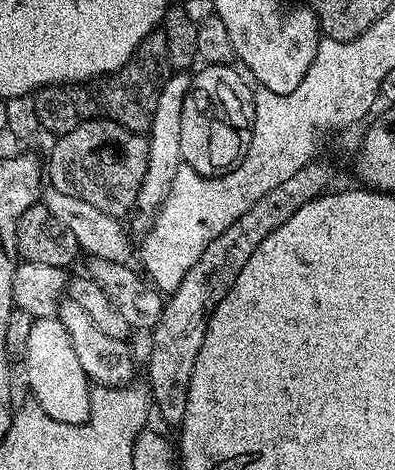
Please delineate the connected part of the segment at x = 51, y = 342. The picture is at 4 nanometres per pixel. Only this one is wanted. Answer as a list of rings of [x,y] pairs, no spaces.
[[[54,316],[35,320],[28,334],[28,350],[24,357],[26,384],[30,387],[33,403],[39,404],[56,422],[82,424],[90,416],[91,381],[86,379],[84,366],[76,359],[76,349],[68,339],[68,330]]]

